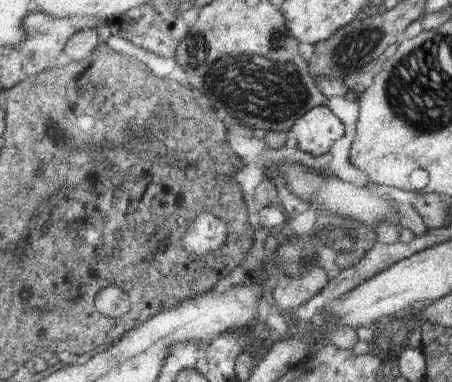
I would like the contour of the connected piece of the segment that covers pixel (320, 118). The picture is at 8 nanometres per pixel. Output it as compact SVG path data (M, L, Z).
M318 106L309 111L292 130L300 149L316 157L330 153L333 145L347 135L344 121L327 106Z

